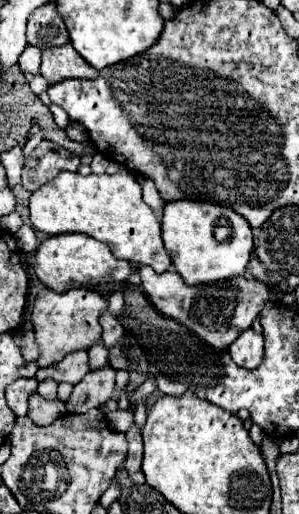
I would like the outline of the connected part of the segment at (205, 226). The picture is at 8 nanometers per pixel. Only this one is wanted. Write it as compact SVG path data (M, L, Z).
M177 200L165 204L161 238L175 270L181 274L185 284L191 286L213 284L243 274L253 252L253 234L247 220L229 208L209 202Z

